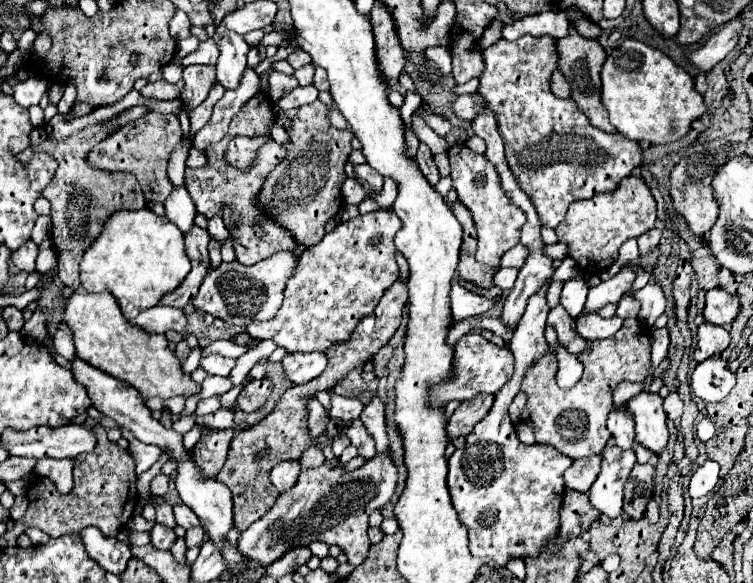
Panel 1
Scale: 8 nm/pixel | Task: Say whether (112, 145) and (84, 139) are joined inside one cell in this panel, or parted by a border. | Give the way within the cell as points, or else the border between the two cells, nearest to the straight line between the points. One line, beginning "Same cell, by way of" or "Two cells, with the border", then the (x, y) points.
Two cells, with the border (110, 133), (104, 140), (96, 143), (96, 146), (91, 148), (91, 151), (87, 154), (88, 165), (109, 172), (130, 172), (139, 181), (146, 203)

